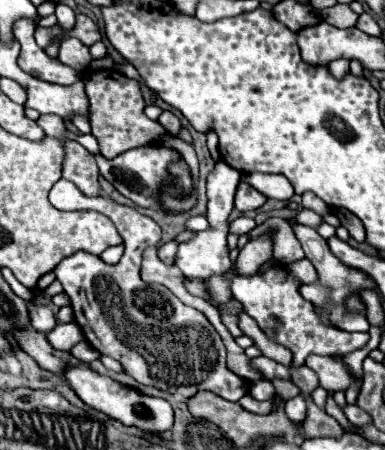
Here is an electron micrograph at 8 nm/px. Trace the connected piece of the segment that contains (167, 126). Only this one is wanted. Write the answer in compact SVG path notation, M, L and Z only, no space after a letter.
M162 112L158 122L164 126L164 130L170 134L170 136L178 136L180 134L180 120L172 114L172 112Z

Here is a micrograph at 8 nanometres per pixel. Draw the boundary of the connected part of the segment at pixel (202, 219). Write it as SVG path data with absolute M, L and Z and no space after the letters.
M190 216L186 220L186 230L190 230L190 232L200 232L200 230L206 230L206 228L208 228L206 216Z

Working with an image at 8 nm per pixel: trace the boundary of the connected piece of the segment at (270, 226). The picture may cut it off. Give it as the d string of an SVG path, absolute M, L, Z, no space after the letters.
M270 218L270 220L266 220L266 224L256 226L250 232L250 238L256 238L258 234L264 234L268 230L272 230L272 234L274 234L274 258L278 262L290 264L290 262L304 258L304 250L300 246L296 234L292 232L292 226L282 218Z

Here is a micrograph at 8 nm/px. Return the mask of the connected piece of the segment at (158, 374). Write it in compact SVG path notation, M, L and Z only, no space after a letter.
M64 178L58 180L50 190L50 204L58 210L96 210L104 216L110 216L114 220L114 226L118 228L118 234L124 238L124 248L126 250L124 250L122 260L116 266L108 266L106 262L102 262L94 254L74 252L72 256L64 258L54 270L56 278L64 286L64 292L70 296L76 324L82 328L84 338L98 352L118 360L122 364L124 374L132 376L136 382L140 382L144 386L154 386L154 388L160 388L160 390L170 390L170 392L182 394L184 398L192 398L200 390L210 390L224 400L238 402L242 396L246 396L250 392L250 386L248 386L246 380L228 372L224 344L222 344L218 332L208 322L208 318L202 316L202 312L196 312L194 308L182 304L164 286L160 286L160 284L148 286L148 284L142 282L142 278L140 278L142 250L146 246L156 246L160 242L160 226L152 218L136 212L130 206L118 204L112 198L86 196L76 188L76 184L72 184L70 180L64 180Z

